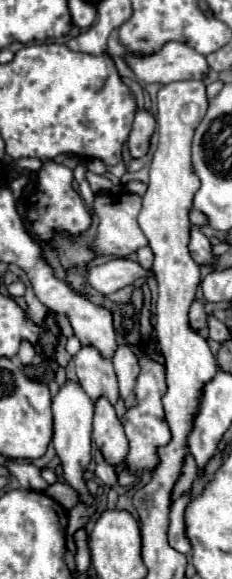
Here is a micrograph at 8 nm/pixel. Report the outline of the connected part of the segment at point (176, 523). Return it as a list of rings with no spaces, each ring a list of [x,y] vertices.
[[[187,493],[173,503],[171,515],[169,515],[169,529],[167,529],[169,545],[171,545],[173,549],[177,549],[179,553],[183,553],[183,555],[191,553],[191,543],[189,543],[189,539],[187,539],[187,535],[185,535],[185,521],[183,521],[187,503],[189,503],[189,495],[187,495]]]

